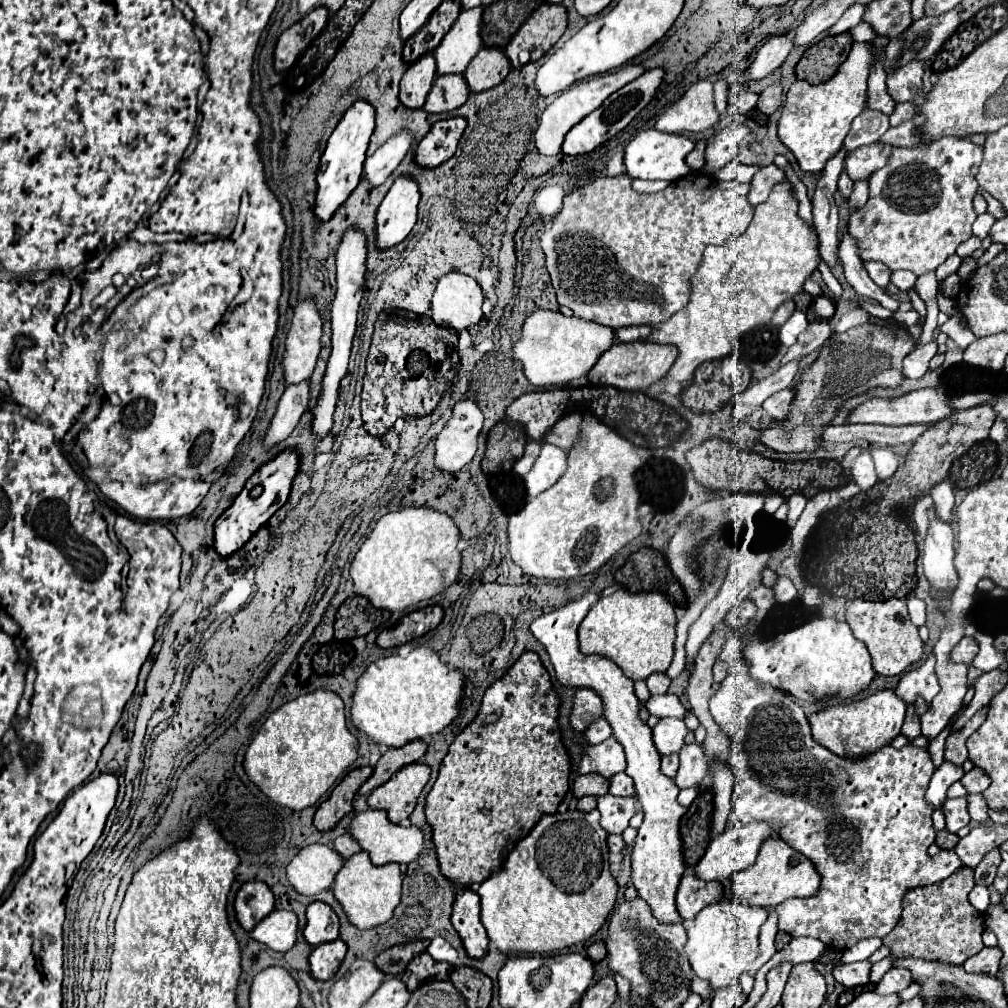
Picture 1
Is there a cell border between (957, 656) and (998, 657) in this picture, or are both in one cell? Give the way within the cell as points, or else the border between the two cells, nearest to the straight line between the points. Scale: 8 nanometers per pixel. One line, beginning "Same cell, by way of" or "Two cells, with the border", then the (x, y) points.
Two cells, with the border (965, 635), (973, 636), (978, 641), (979, 644), (978, 655), (974, 658), (974, 660), (972, 660), (972, 664)

